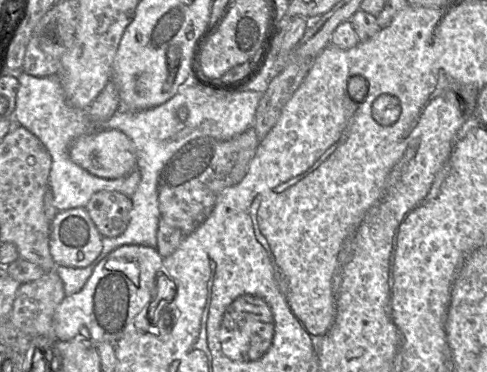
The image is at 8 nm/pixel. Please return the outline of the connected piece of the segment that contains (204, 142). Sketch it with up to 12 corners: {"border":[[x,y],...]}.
{"border":[[254,128],[195,139],[157,186],[156,250],[172,255],[244,178]]}

